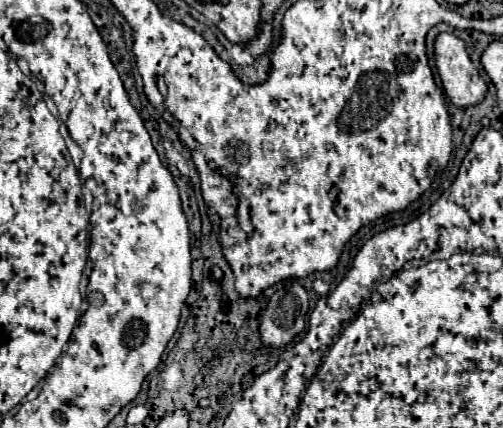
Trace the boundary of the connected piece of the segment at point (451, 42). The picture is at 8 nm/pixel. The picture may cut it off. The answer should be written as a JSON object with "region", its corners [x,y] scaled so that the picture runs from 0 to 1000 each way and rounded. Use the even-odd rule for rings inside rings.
{"region":[[[873,79],[865,93],[865,154],[881,192],[885,224],[913,252],[944,248],[968,215],[964,187],[940,154],[924,98],[905,79]]]}

